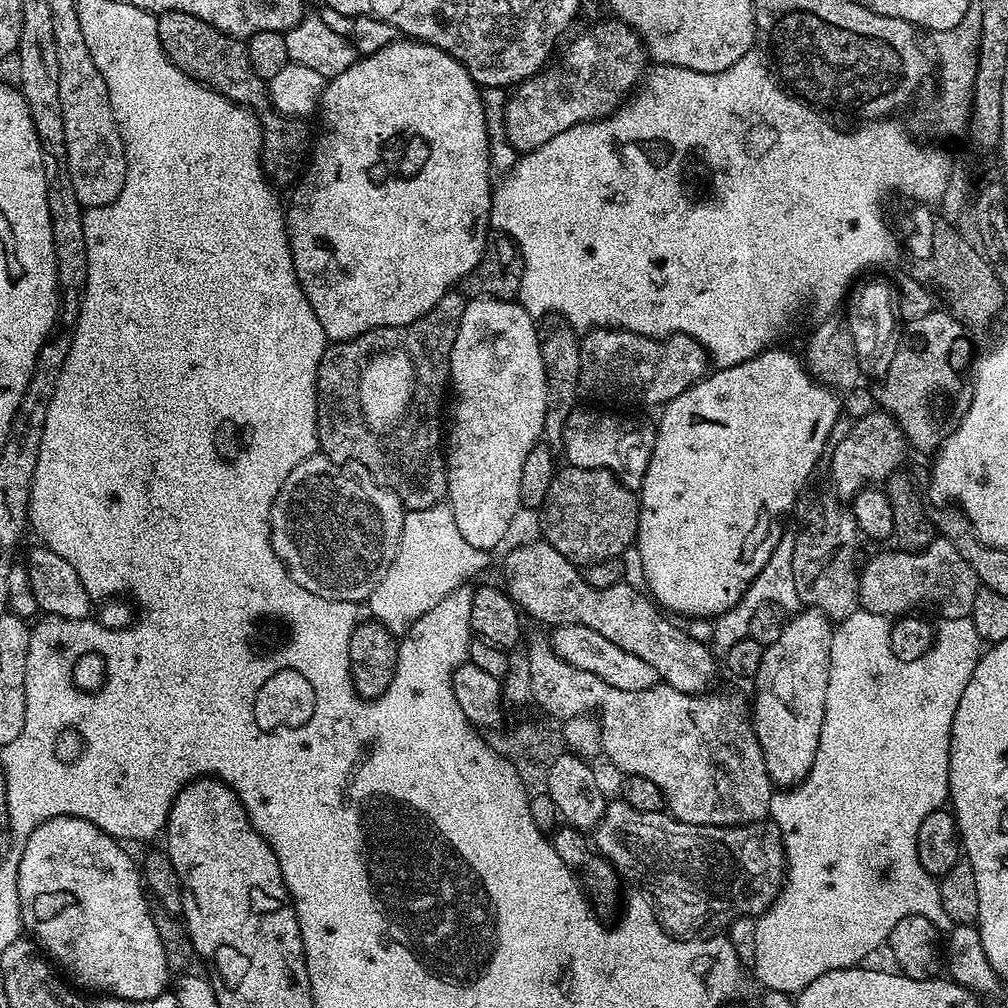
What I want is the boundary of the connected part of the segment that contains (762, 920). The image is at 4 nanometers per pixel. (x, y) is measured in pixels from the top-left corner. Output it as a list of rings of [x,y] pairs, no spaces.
[[[858,610],[839,621],[832,629],[830,670],[826,682],[826,710],[822,718],[822,734],[818,738],[818,750],[814,754],[814,766],[810,766],[802,783],[773,791],[768,811],[771,823],[780,832],[780,841],[784,844],[786,871],[780,893],[765,912],[755,917],[756,929],[752,932],[752,964],[756,967],[757,978],[765,984],[763,987],[767,991],[795,994],[810,986],[814,978],[830,970],[863,965],[867,961],[864,959],[875,948],[883,949],[887,945],[888,936],[894,930],[894,926],[898,926],[902,914],[927,914],[935,919],[941,933],[944,934],[951,932],[954,927],[950,914],[942,910],[942,894],[937,877],[922,870],[922,862],[918,862],[918,826],[922,826],[922,818],[926,818],[926,814],[939,812],[949,803],[950,730],[954,722],[954,714],[958,710],[958,701],[962,699],[962,690],[966,690],[966,682],[970,682],[970,674],[974,674],[974,666],[978,666],[980,661],[982,641],[974,622],[967,616],[941,619],[939,623],[934,628],[931,650],[914,662],[902,662],[894,654],[890,646],[892,624],[887,616]]]

